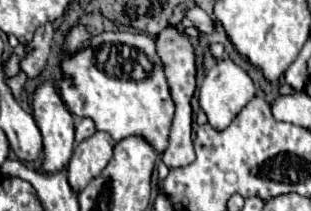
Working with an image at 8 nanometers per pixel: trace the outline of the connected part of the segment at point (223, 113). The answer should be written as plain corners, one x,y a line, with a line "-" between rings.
223,59
217,61
215,67
207,73
207,77
203,79
203,85
199,89
199,105
207,115
207,123
215,129
215,131
223,131
233,119
235,115
255,97
255,85
251,81
251,77
239,67
235,65
231,59

